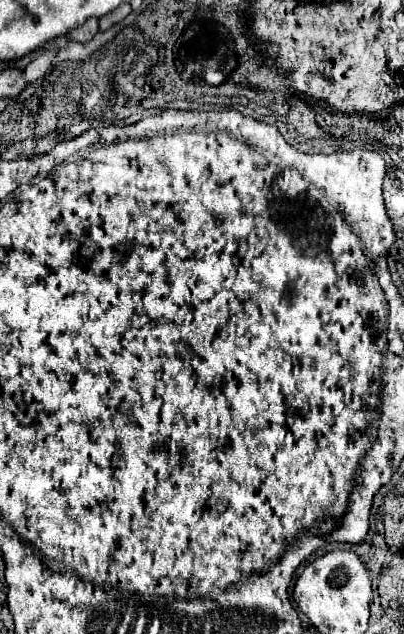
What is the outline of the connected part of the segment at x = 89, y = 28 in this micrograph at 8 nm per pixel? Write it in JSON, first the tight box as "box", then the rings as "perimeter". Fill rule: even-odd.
{"box":[69,19,99,43],"perimeter":[[[87,19],[79,29],[73,29],[73,31],[69,33],[69,37],[75,39],[75,41],[79,41],[79,43],[87,43],[87,41],[91,41],[97,33],[99,33],[99,23],[97,23],[97,19]]]}

